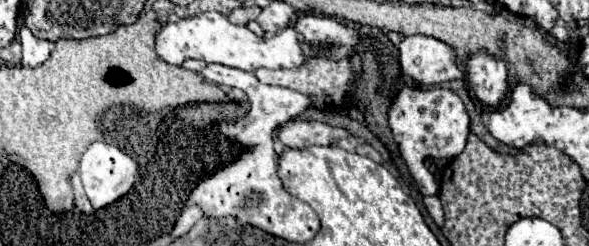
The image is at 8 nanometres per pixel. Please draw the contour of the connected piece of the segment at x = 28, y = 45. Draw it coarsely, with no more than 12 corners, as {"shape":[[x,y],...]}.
{"shape":[[21,27],[23,65],[39,67],[51,55],[53,43],[37,39]]}

